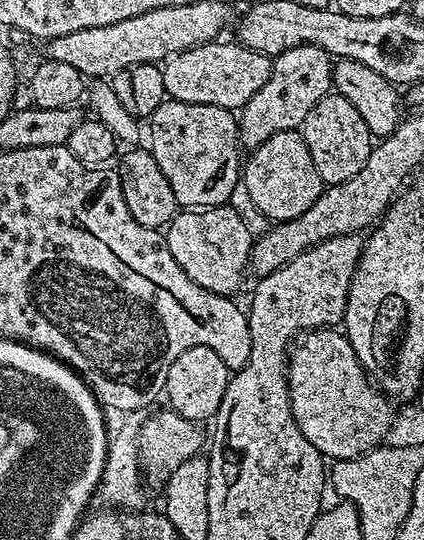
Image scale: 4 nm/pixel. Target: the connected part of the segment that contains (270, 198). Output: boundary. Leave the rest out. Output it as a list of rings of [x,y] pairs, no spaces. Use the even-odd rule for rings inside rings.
[[[300,130],[275,133],[275,137],[263,141],[244,164],[243,182],[253,204],[269,221],[294,219],[307,213],[323,190],[319,169],[315,169],[315,161],[311,161],[311,149],[307,149],[307,141]]]

